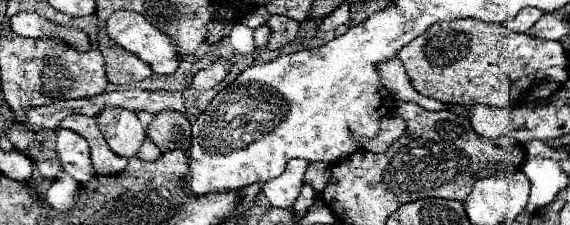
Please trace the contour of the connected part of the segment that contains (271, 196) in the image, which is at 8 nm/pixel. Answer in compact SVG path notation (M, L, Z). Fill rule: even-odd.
M291 159L285 172L279 178L275 178L263 186L263 192L265 192L267 200L271 202L271 206L293 208L293 204L299 196L299 190L303 186L303 176L305 176L307 166L309 166L309 162L305 159Z

